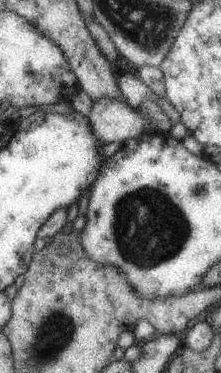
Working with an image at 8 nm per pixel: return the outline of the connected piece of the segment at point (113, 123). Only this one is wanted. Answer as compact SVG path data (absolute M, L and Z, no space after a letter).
M109 96L92 100L88 118L96 138L103 145L125 141L126 138L137 137L149 130L147 119L134 106Z

